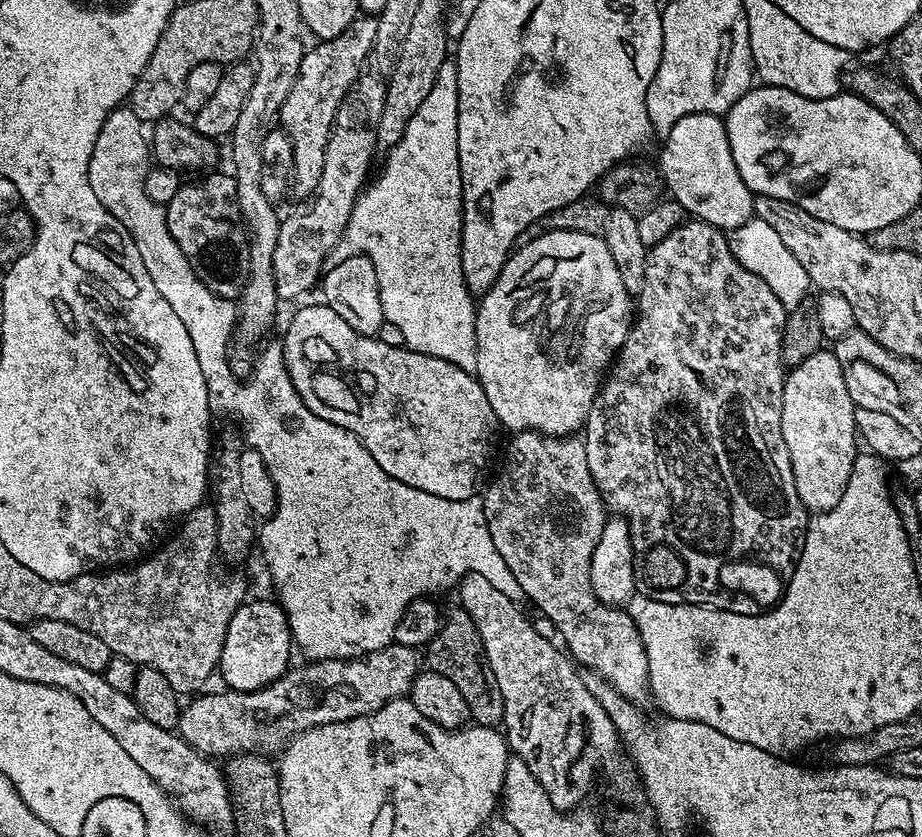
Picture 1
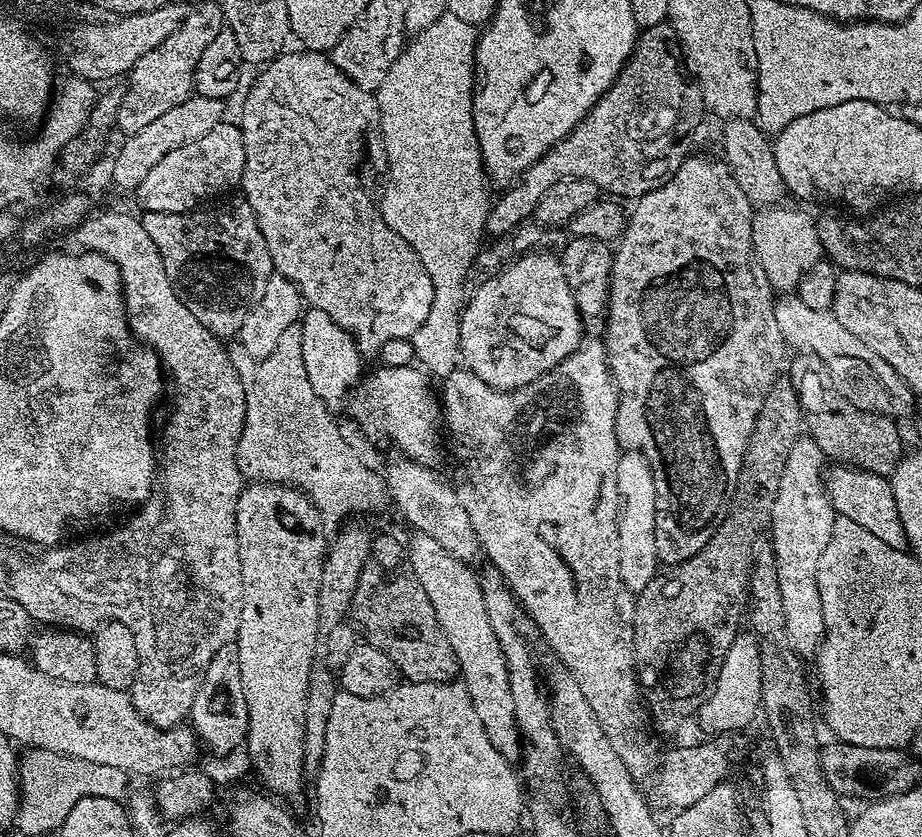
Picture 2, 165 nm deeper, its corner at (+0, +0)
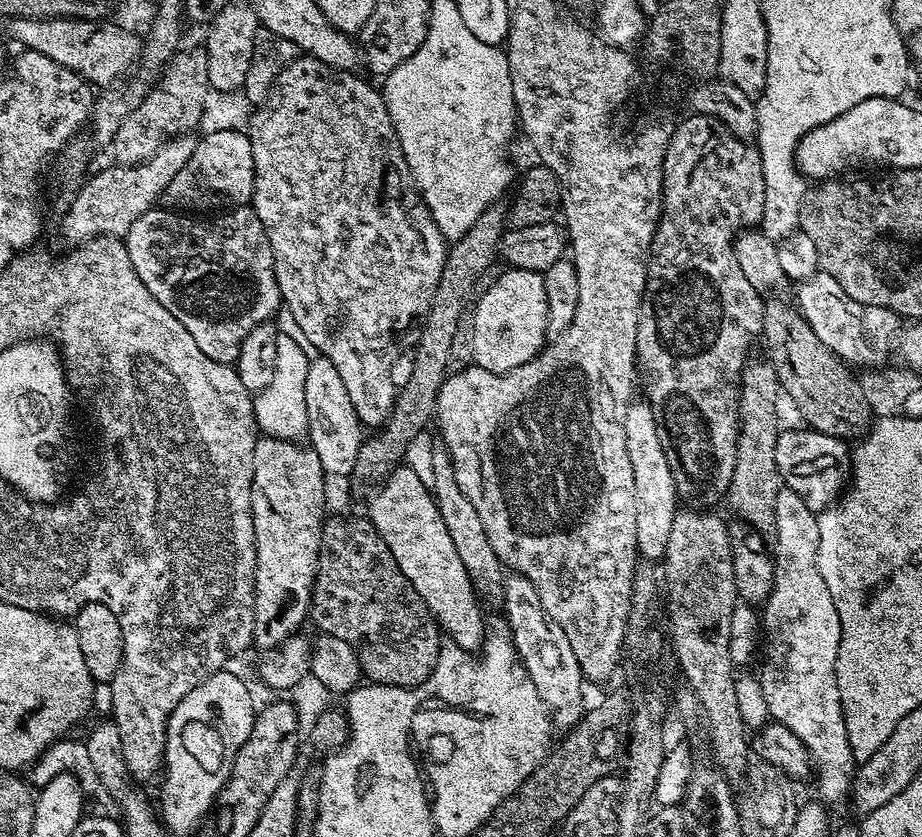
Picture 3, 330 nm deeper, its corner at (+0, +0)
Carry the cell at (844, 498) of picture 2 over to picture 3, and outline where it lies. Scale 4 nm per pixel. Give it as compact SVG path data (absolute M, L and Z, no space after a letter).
M799 427L793 432L780 432L774 457L783 487L794 490L812 512L819 514L831 507L847 489L852 473L851 451L849 445L836 436Z

